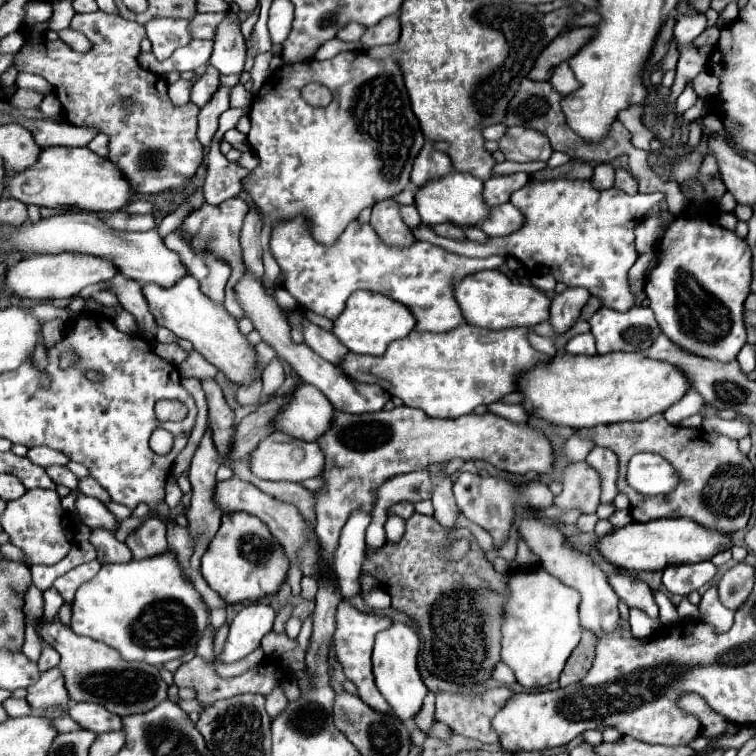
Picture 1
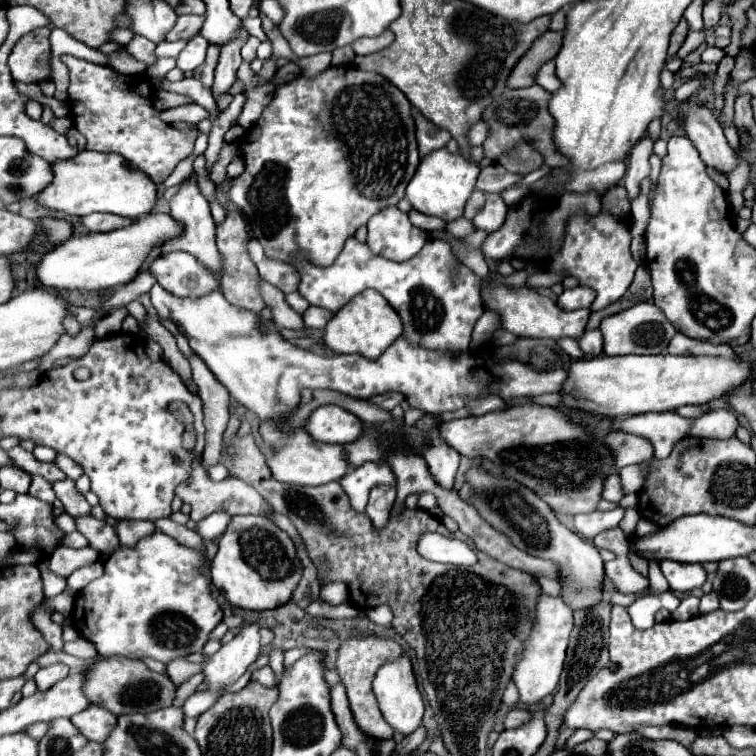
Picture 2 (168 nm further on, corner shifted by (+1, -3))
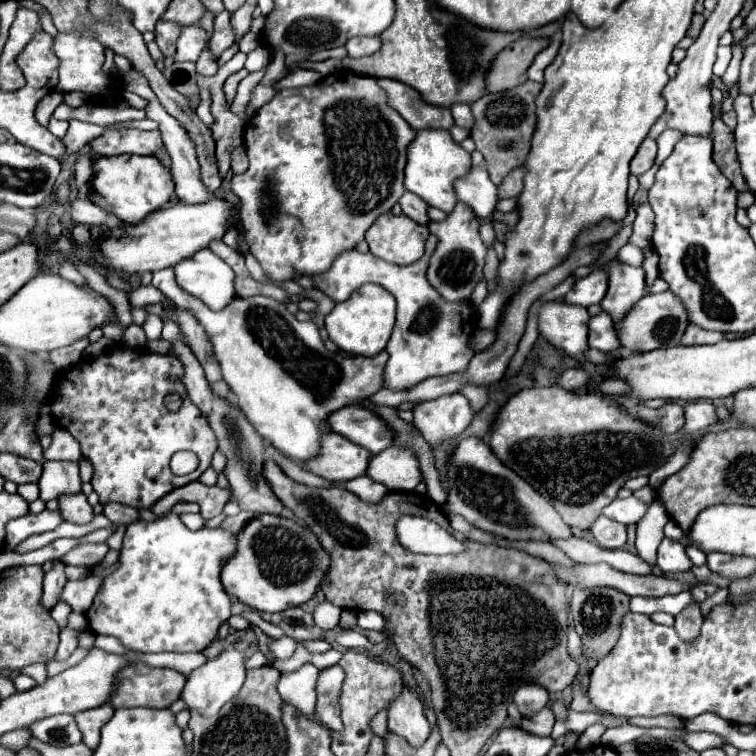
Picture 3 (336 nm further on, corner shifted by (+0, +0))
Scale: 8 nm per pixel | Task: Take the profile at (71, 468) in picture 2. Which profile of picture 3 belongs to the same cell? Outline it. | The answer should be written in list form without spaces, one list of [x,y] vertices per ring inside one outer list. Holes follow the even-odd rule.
[[[57,427],[57,429],[53,431],[53,443],[51,443],[51,447],[45,451],[45,459],[73,461],[73,463],[77,463],[77,461],[81,459],[79,443],[71,437],[71,433],[67,433],[65,429]]]

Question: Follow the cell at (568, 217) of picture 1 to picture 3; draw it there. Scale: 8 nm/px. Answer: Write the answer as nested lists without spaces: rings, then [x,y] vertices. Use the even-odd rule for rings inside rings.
[[[611,259],[609,263],[605,263],[603,271],[609,277],[609,289],[601,301],[601,307],[617,323],[627,315],[627,309],[631,309],[631,305],[647,293],[645,273],[641,267],[625,265],[619,259]]]

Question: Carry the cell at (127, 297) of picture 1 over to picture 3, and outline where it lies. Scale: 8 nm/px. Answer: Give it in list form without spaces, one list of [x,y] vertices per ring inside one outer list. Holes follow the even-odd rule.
[[[173,341],[171,345],[173,345],[175,357],[183,363],[183,369],[185,369],[183,383],[187,387],[187,393],[189,393],[191,401],[209,419],[209,425],[215,431],[217,441],[219,441],[219,451],[223,451],[223,455],[227,457],[225,475],[229,479],[229,487],[231,487],[233,499],[239,503],[239,507],[243,511],[281,515],[281,511],[283,511],[281,501],[275,495],[271,495],[269,485],[261,477],[261,467],[263,467],[263,461],[265,461],[263,439],[259,437],[259,433],[253,429],[253,425],[247,421],[247,417],[243,415],[243,411],[237,405],[213,395],[213,391],[211,391],[211,387],[209,387],[209,383],[207,383],[207,379],[203,375],[203,367],[199,365],[199,361],[191,353],[191,349],[187,349],[187,345],[183,341]]]

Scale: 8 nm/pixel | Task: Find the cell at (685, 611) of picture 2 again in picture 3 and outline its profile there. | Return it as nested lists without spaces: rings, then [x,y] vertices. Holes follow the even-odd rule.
[[[697,603],[689,605],[687,609],[683,609],[677,617],[675,617],[675,629],[681,637],[685,637],[687,641],[699,635],[699,625],[703,623],[703,615]]]

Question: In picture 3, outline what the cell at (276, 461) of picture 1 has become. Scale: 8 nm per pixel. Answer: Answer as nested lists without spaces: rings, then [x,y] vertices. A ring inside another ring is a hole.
[[[323,433],[319,445],[319,455],[303,463],[303,469],[309,473],[319,475],[327,481],[349,481],[351,477],[365,475],[367,461],[371,459],[371,453],[367,453],[367,449],[351,443],[337,433]]]

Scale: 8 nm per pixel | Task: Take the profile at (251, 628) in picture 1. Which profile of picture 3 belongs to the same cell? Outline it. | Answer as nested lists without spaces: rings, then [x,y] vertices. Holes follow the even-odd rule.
[[[239,649],[223,651],[219,657],[207,661],[187,677],[187,685],[181,697],[189,709],[199,709],[199,713],[211,715],[217,713],[231,697],[235,697],[235,693],[239,693],[243,681],[245,681],[245,653]]]

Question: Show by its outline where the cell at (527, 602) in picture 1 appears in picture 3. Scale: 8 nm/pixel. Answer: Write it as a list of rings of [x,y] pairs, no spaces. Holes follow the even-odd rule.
[[[523,681],[523,685],[519,685],[513,695],[513,701],[523,717],[531,717],[531,713],[537,713],[545,707],[545,703],[549,701],[549,691],[535,681]]]

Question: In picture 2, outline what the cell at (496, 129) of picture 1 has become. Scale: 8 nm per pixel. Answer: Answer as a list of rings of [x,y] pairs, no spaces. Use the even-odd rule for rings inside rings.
[[[478,122],[474,124],[470,130],[468,130],[468,142],[470,146],[480,146],[488,136],[488,126],[484,122]]]

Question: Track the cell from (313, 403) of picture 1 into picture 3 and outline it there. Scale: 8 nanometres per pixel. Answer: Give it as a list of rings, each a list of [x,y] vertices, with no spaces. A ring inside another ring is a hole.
[[[347,405],[329,415],[329,425],[333,433],[343,435],[355,445],[365,447],[371,455],[393,445],[393,433],[381,421],[381,417],[373,415],[369,409],[361,409],[361,405]]]

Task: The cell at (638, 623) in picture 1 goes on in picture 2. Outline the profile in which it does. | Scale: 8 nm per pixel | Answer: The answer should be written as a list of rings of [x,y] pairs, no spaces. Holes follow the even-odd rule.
[[[668,590],[662,594],[648,594],[648,596],[638,598],[634,604],[628,606],[627,611],[632,618],[632,624],[640,630],[646,630],[655,624],[655,614],[658,610],[665,608],[672,613],[678,608],[678,604],[680,600]]]

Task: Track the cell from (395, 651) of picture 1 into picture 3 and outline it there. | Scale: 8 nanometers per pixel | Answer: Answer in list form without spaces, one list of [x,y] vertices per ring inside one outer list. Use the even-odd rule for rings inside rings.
[[[403,685],[401,693],[389,703],[387,709],[389,731],[401,735],[411,745],[419,747],[431,733],[423,709],[425,707],[419,695],[409,685]]]

